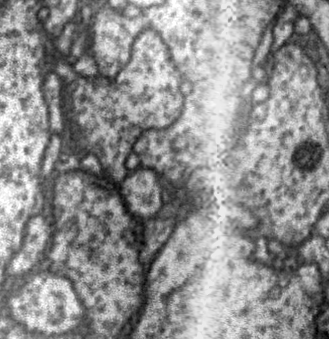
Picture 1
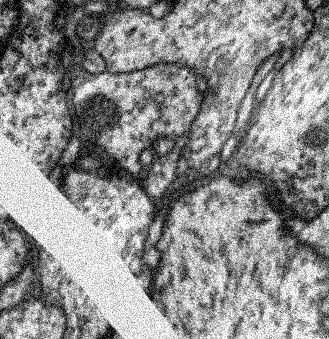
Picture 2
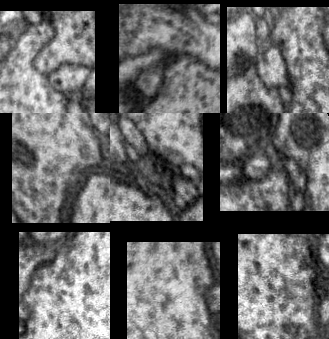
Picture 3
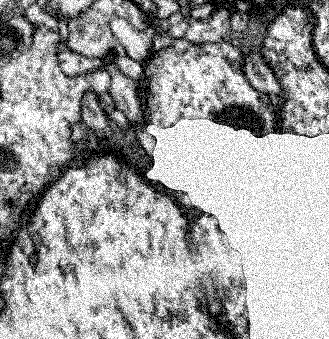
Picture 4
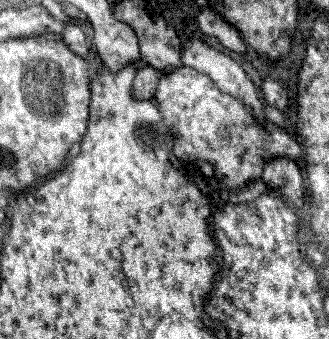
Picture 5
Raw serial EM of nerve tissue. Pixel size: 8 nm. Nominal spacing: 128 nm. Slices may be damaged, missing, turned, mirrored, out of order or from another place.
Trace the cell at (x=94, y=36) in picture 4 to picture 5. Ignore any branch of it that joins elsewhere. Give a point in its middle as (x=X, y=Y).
(x=160, y=44)

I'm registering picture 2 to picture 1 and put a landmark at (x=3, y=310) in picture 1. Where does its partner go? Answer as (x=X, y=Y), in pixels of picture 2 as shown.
(x=6, y=332)

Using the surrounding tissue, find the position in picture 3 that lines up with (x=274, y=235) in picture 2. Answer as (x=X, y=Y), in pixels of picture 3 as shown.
(x=86, y=257)

